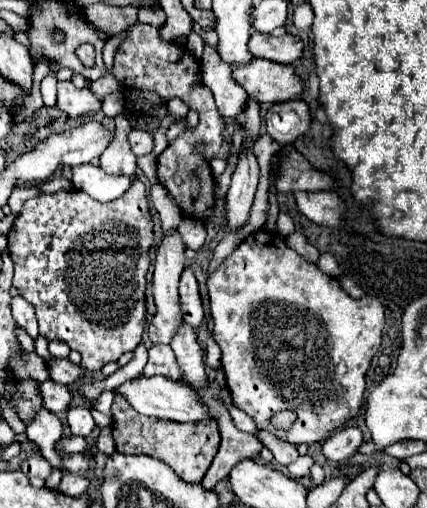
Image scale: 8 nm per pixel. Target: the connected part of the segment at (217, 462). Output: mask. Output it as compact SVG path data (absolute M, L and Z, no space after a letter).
M212 382L210 390L206 390L204 394L200 394L202 402L206 406L210 406L212 412L216 414L216 422L218 422L220 434L222 434L222 444L218 448L218 454L216 454L212 466L208 468L208 472L206 472L204 480L202 480L204 488L212 488L216 482L227 477L232 468L242 458L248 458L248 456L258 458L260 450L262 450L262 444L256 440L256 436L240 432L234 426L234 422L232 422L232 418L230 418L230 414L226 410L226 406L222 406L218 402L218 396L214 396L214 394L218 394L218 390L220 390L220 386L216 382Z

